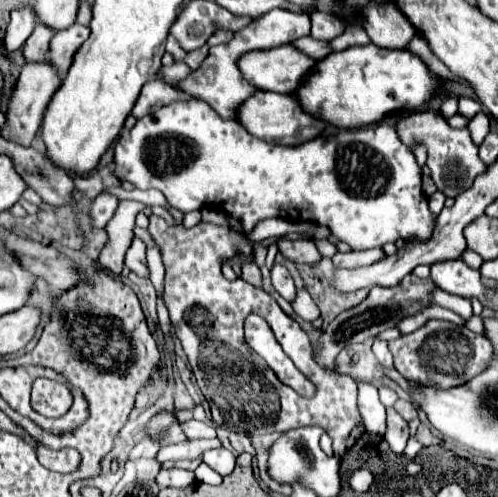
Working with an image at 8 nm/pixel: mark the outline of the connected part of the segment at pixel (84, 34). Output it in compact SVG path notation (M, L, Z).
M74 24L66 30L58 30L52 38L52 50L50 50L50 58L52 62L56 62L56 66L60 66L60 74L64 76L68 72L68 68L72 66L72 58L78 52L78 48L84 44L84 40L90 36L90 28L82 26L82 24Z

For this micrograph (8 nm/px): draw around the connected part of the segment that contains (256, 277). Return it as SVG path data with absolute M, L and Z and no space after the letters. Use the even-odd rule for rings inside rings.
M250 262L250 264L242 264L242 274L240 274L242 280L246 280L248 284L256 286L256 288L262 288L262 274L260 274L260 268Z

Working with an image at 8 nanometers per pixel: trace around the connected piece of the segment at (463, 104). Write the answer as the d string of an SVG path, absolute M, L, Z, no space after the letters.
M460 98L460 104L458 104L458 114L464 116L464 118L474 118L478 112L482 112L482 106L470 98Z

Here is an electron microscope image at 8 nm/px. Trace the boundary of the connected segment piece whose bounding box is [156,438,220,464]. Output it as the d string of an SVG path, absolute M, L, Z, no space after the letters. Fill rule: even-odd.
M212 438L212 440L184 440L180 444L170 444L170 446L162 446L160 452L156 454L156 460L160 464L168 462L168 460L194 460L200 456L200 452L206 452L210 448L220 448L220 440Z

